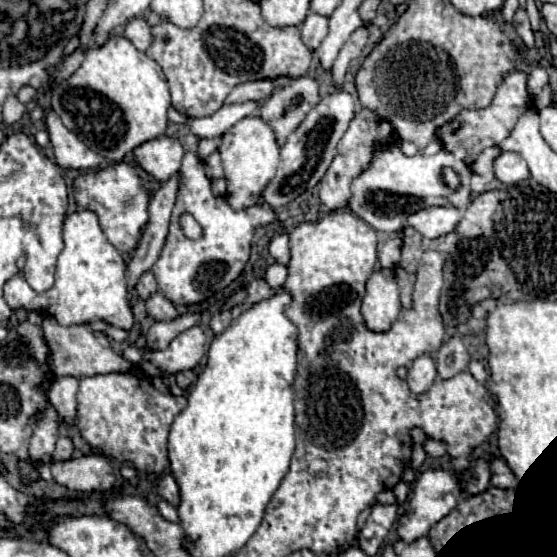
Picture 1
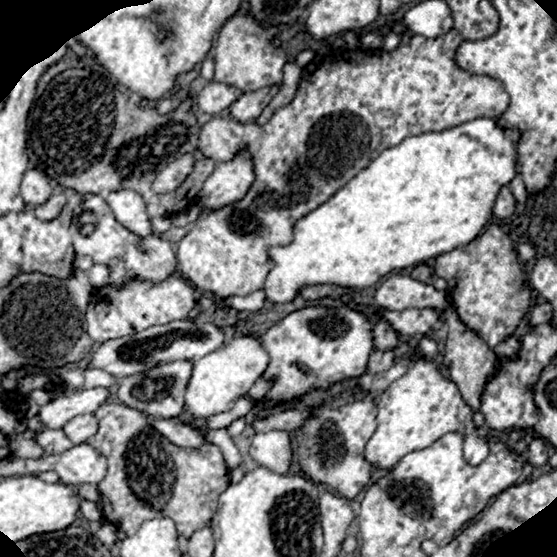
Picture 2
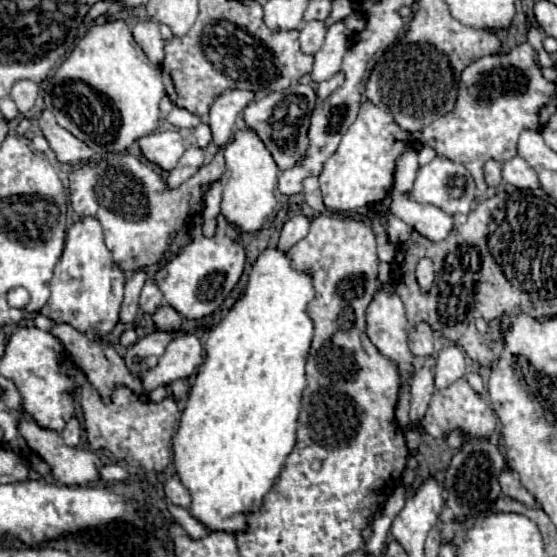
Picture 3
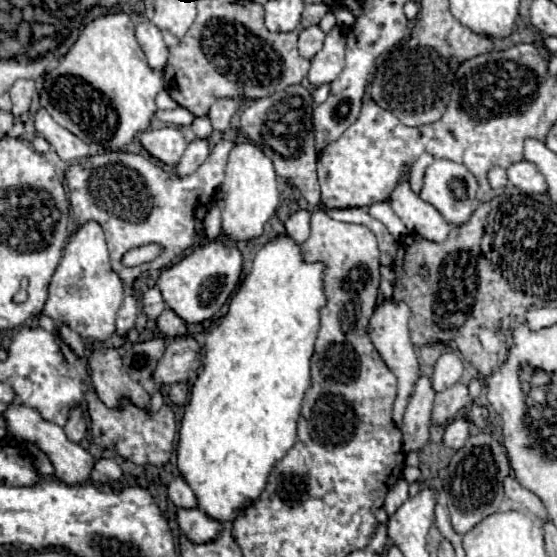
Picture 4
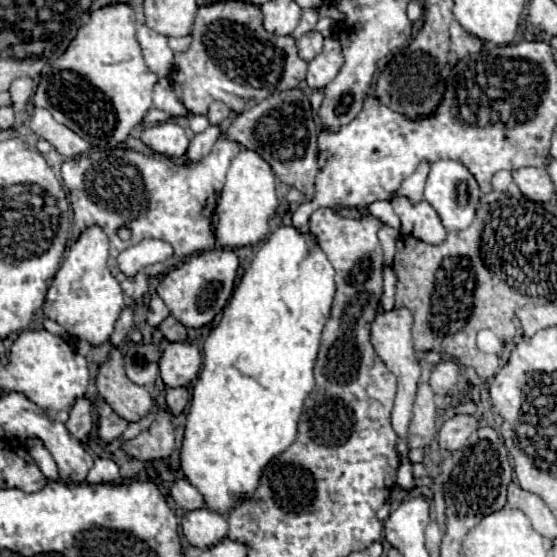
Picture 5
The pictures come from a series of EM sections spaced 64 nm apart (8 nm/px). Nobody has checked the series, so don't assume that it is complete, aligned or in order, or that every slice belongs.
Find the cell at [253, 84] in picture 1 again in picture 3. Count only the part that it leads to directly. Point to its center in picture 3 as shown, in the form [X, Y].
[223, 117]

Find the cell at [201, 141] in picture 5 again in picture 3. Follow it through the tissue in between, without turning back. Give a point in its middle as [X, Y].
[193, 159]

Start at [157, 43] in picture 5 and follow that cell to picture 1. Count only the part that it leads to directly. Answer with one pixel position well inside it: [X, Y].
[139, 31]

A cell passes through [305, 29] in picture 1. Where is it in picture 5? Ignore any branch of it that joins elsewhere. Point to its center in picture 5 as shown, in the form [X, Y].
[310, 45]

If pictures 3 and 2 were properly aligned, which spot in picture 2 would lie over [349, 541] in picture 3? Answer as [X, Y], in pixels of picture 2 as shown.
[415, 43]

